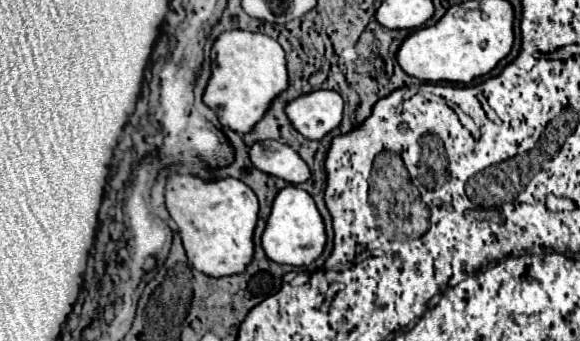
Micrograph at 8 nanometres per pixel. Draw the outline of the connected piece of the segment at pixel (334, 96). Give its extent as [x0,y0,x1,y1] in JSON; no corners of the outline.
[285,90,343,140]

